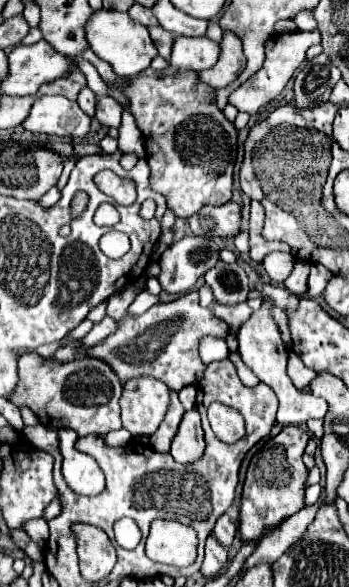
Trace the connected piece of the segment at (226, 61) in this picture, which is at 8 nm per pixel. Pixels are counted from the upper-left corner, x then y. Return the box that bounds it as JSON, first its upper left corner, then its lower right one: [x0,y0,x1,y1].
[200,32,246,88]

